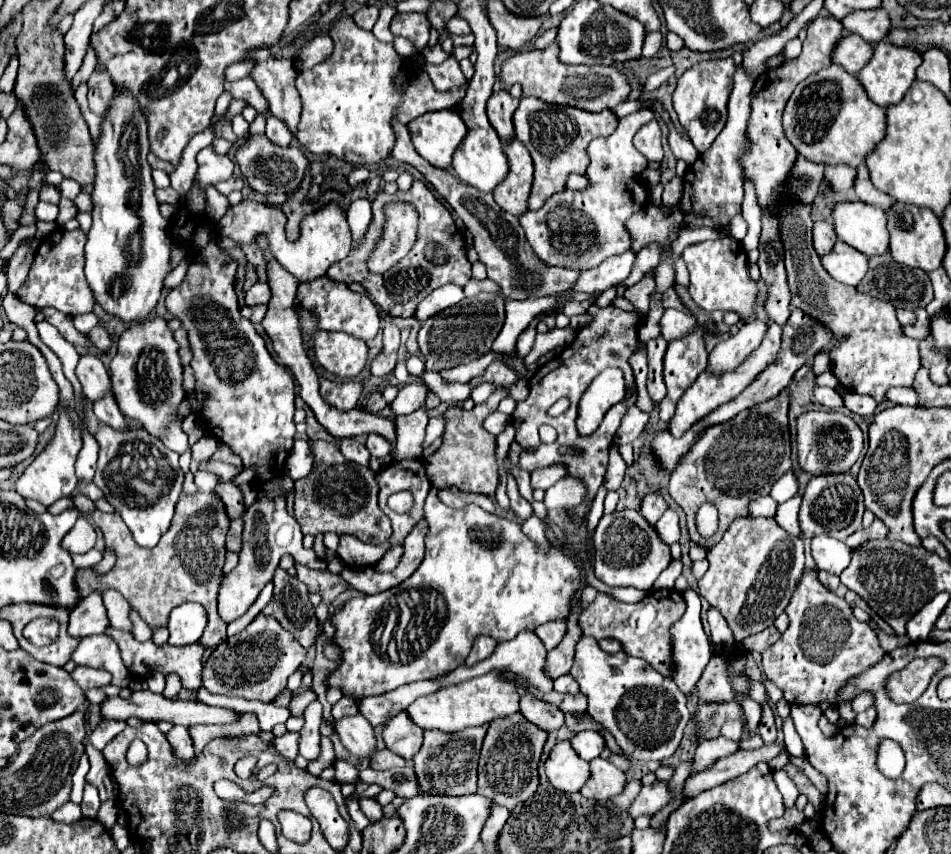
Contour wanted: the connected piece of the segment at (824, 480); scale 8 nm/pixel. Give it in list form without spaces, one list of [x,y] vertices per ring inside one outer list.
[[[840,474],[840,476],[814,476],[806,492],[802,496],[800,504],[800,530],[804,538],[814,538],[818,534],[828,534],[838,540],[846,540],[852,532],[856,532],[862,524],[862,514],[864,514],[864,498],[862,492],[856,484],[856,480],[850,474]]]

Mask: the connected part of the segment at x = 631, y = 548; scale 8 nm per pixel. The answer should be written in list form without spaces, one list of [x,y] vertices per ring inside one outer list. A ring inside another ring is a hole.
[[[636,510],[604,514],[594,534],[594,546],[594,574],[606,586],[634,586],[650,590],[660,572],[672,560],[670,548],[660,540],[656,528],[648,524]]]

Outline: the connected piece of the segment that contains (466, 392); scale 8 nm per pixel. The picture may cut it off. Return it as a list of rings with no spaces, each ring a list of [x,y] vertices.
[[[426,372],[424,376],[426,386],[446,404],[456,404],[456,402],[464,402],[470,396],[472,386],[470,384],[460,384],[460,382],[448,382],[444,380],[438,372]]]

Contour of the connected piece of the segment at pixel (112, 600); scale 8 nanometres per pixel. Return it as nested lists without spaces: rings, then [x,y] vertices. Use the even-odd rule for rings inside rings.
[[[104,590],[102,600],[104,600],[104,606],[108,610],[110,624],[114,628],[130,630],[132,624],[130,624],[130,618],[128,618],[128,612],[130,612],[128,600],[124,600],[124,596],[120,596],[120,592],[116,592],[116,590]]]

